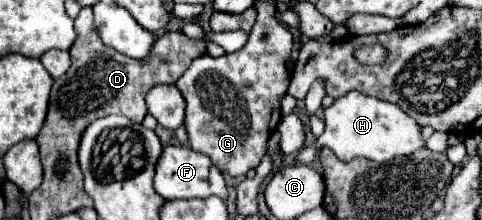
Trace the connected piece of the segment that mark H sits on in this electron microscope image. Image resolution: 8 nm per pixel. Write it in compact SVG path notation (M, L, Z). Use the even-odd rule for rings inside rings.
M349 91L341 99L335 99L331 107L323 109L325 131L316 141L299 151L297 161L311 163L321 147L329 147L341 161L351 161L355 157L365 157L377 163L391 161L395 157L409 155L423 147L419 125L405 115L397 105L381 101L377 97L367 97L359 91Z

